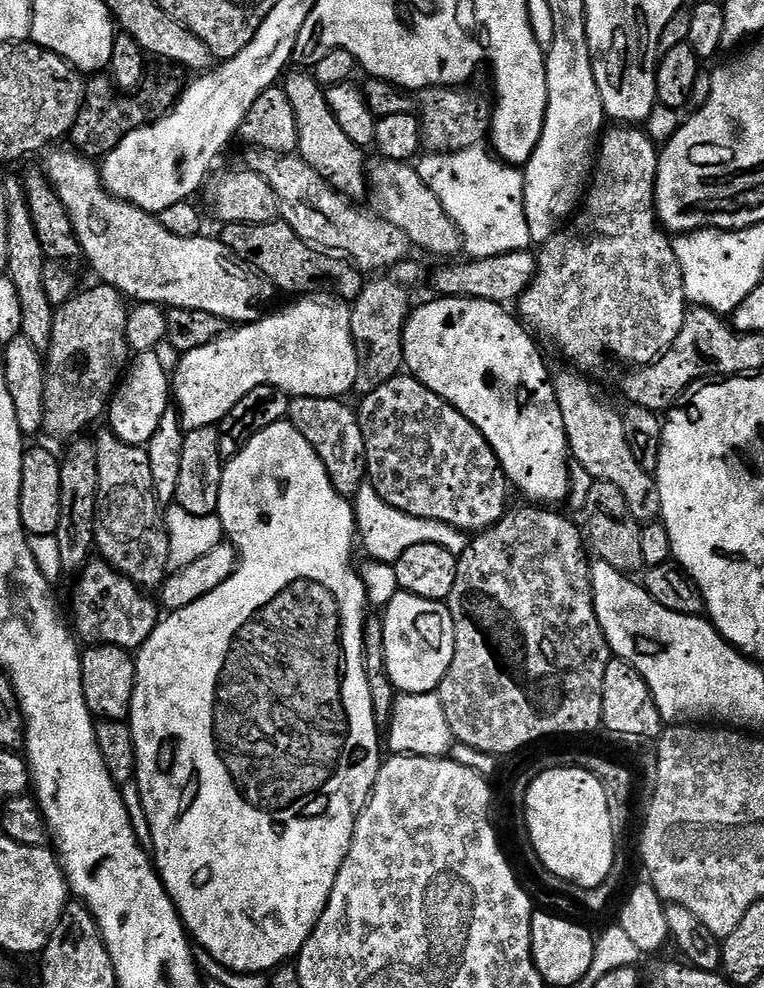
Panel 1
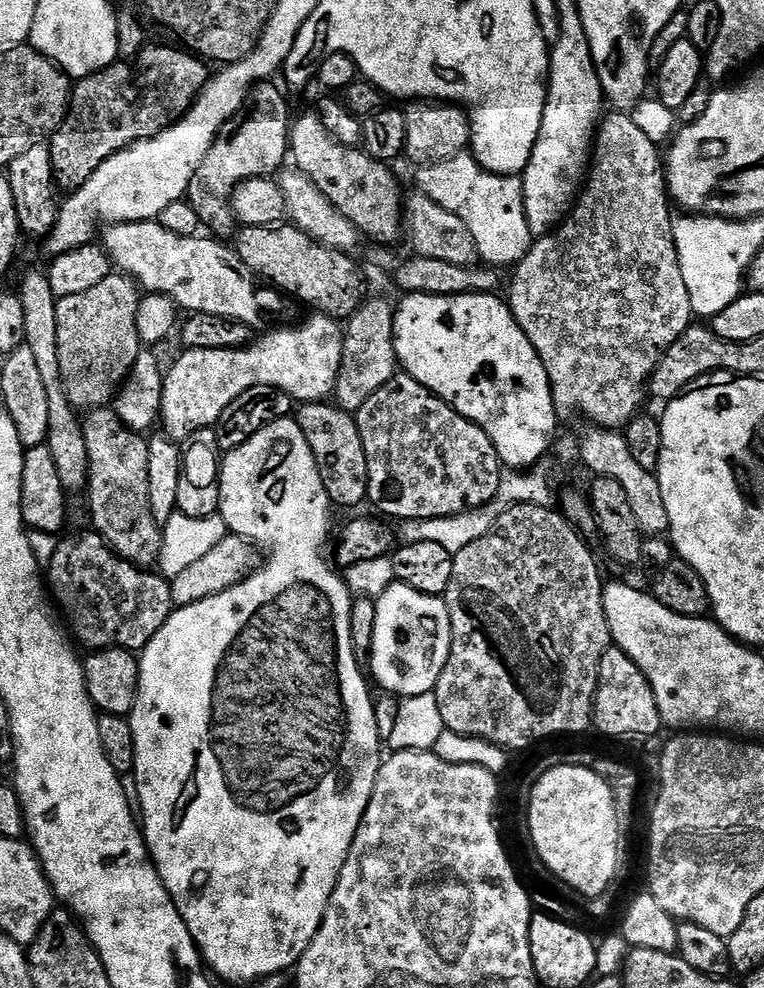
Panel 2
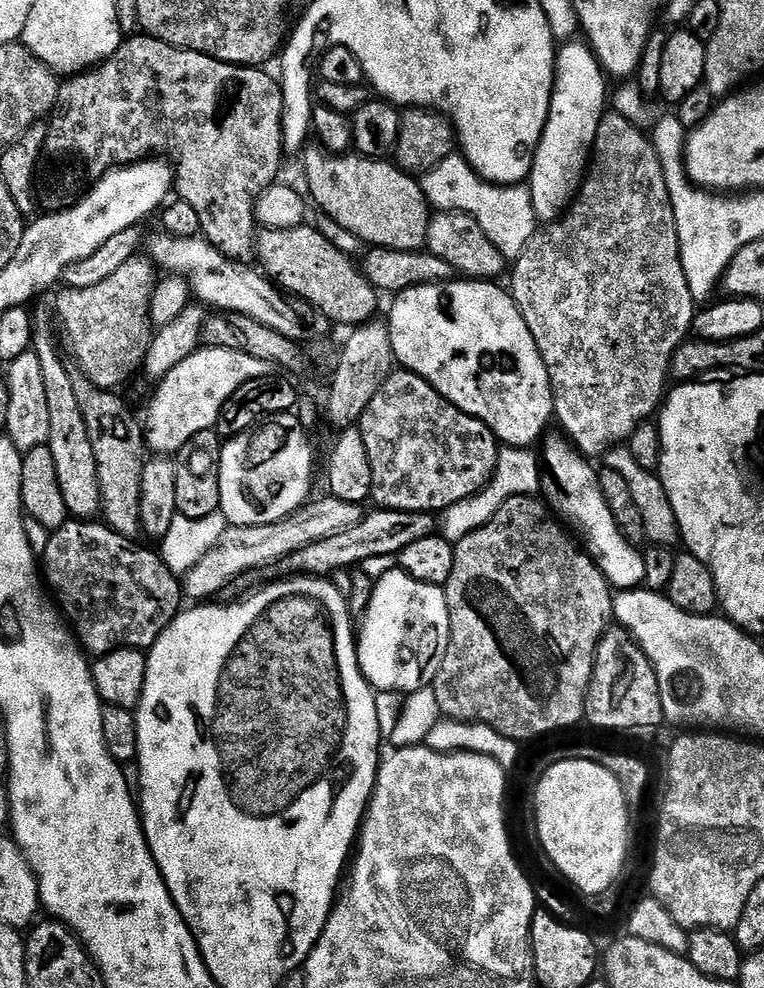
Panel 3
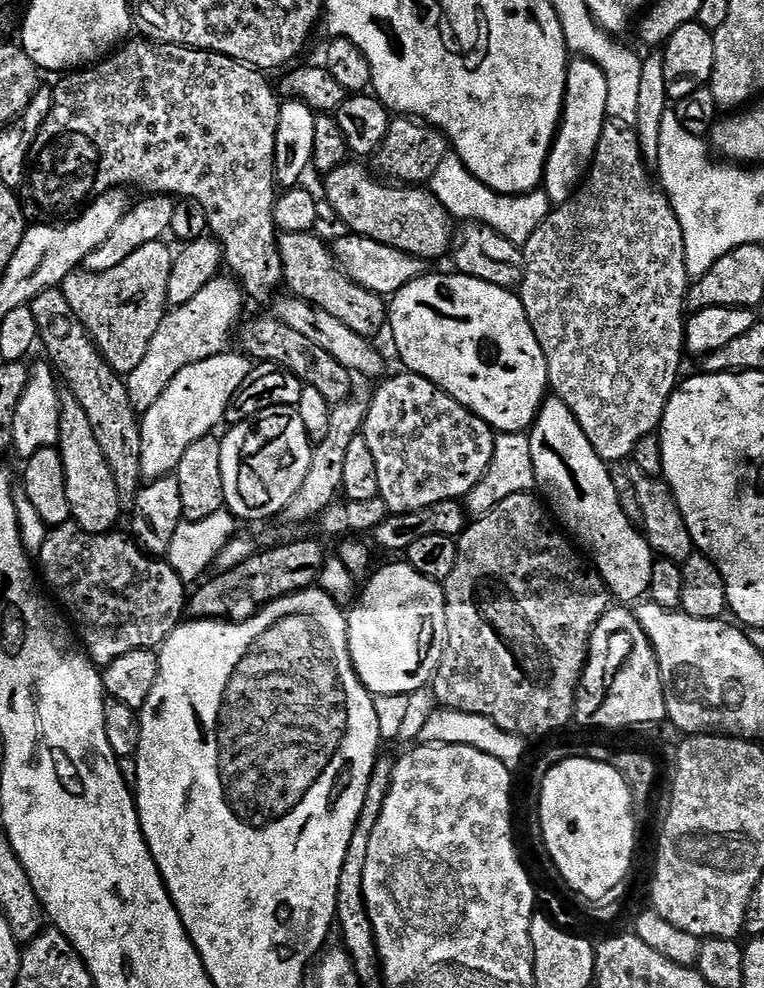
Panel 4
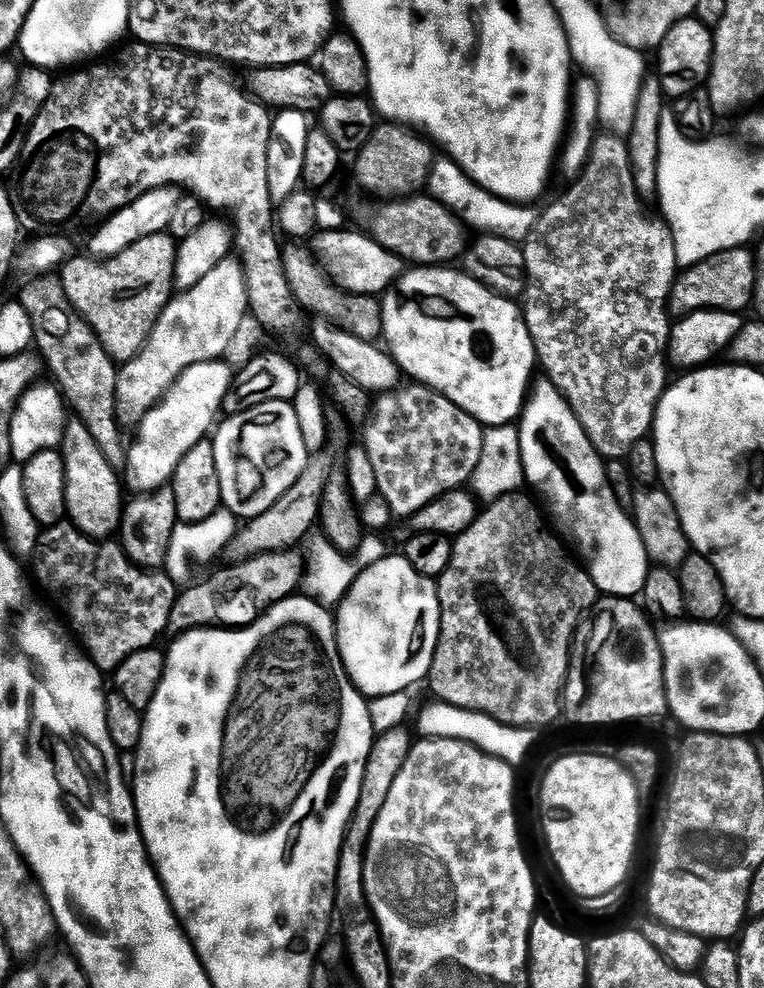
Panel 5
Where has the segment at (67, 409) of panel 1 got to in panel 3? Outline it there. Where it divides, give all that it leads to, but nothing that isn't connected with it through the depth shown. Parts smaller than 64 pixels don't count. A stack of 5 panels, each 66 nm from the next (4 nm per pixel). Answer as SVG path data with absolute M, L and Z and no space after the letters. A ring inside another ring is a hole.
M133 258L125 262L124 266L119 267L110 278L103 279L96 286L89 286L86 289L76 289L65 287L61 296L56 300L55 315L58 317L58 324L64 327L64 338L62 340L68 343L70 351L76 355L76 360L80 363L83 379L89 380L94 388L101 390L119 389L119 384L124 384L131 378L135 372L139 373L144 367L144 359L148 353L148 346L152 342L152 338L145 340L136 340L132 336L144 336L144 334L132 334L134 324L142 326L142 306L146 302L146 288L150 282L150 269L154 267L151 259Z

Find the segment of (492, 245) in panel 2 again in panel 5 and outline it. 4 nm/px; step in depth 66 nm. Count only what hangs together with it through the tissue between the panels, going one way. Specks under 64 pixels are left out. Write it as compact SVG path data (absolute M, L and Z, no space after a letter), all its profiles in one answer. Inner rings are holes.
M447 158L437 159L433 163L430 192L435 199L447 206L452 212L455 212L461 220L469 225L477 224L478 227L484 228L480 230L485 233L494 236L507 236L509 240L517 242L527 240L538 219L537 213L534 214L528 209L531 207L521 206L516 202L507 204L499 199L492 198L489 199L488 208L484 208L484 199L486 199L484 189L479 184L474 183L454 161Z

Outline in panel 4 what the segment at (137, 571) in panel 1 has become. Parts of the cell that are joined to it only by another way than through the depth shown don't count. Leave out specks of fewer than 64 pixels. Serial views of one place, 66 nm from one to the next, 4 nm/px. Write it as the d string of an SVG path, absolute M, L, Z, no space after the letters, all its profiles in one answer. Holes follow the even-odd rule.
M51 288L48 292L38 294L30 303L37 323L39 343L44 343L48 351L55 375L62 381L63 387L74 394L78 406L86 410L94 438L106 456L106 462L113 474L121 497L135 497L137 488L142 483L140 475L140 420L135 408L122 394L122 388L116 385L117 373L109 368L99 348L92 342L91 336L84 331L84 325L72 312L60 288Z

